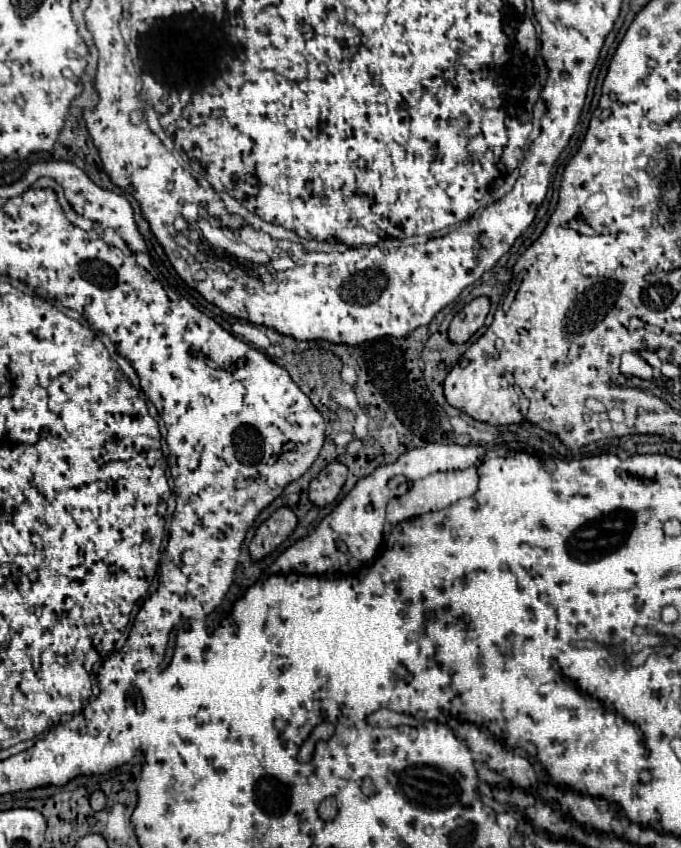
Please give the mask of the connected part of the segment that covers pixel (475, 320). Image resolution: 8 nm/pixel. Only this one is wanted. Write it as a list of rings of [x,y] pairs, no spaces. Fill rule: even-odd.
[[[477,297],[471,303],[463,307],[461,313],[457,313],[449,325],[449,341],[463,345],[477,329],[483,327],[485,317],[489,313],[489,299]]]

